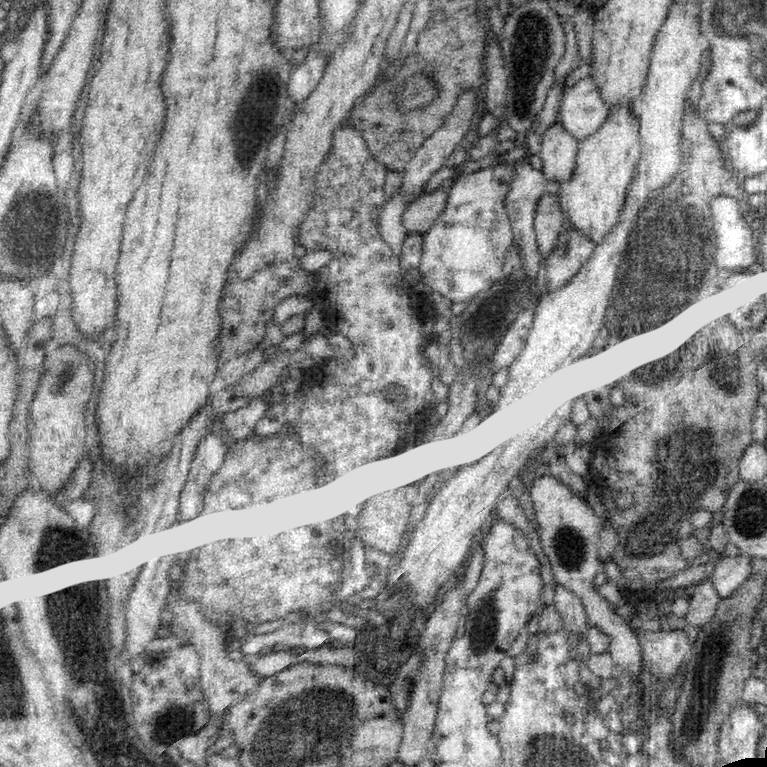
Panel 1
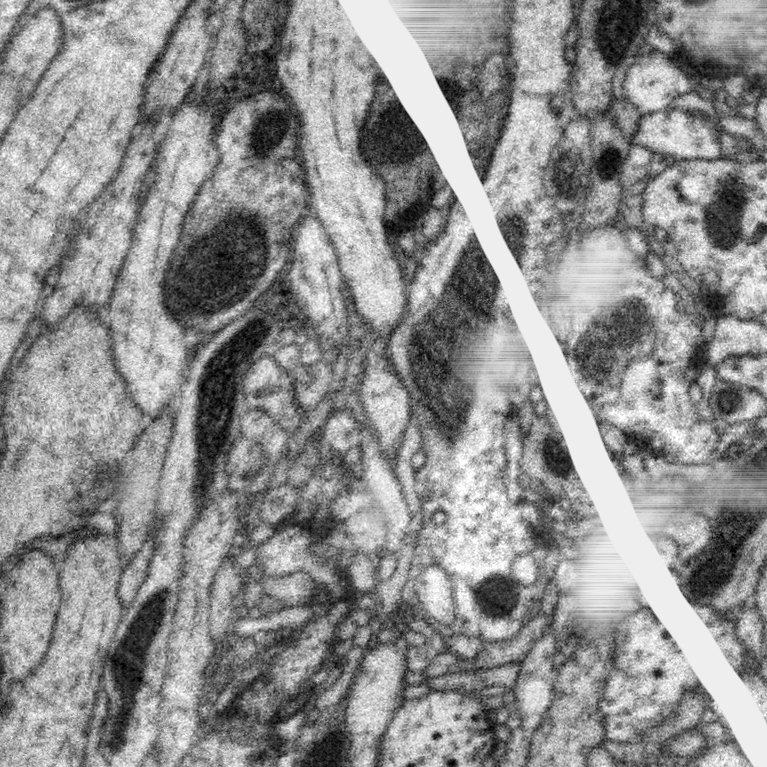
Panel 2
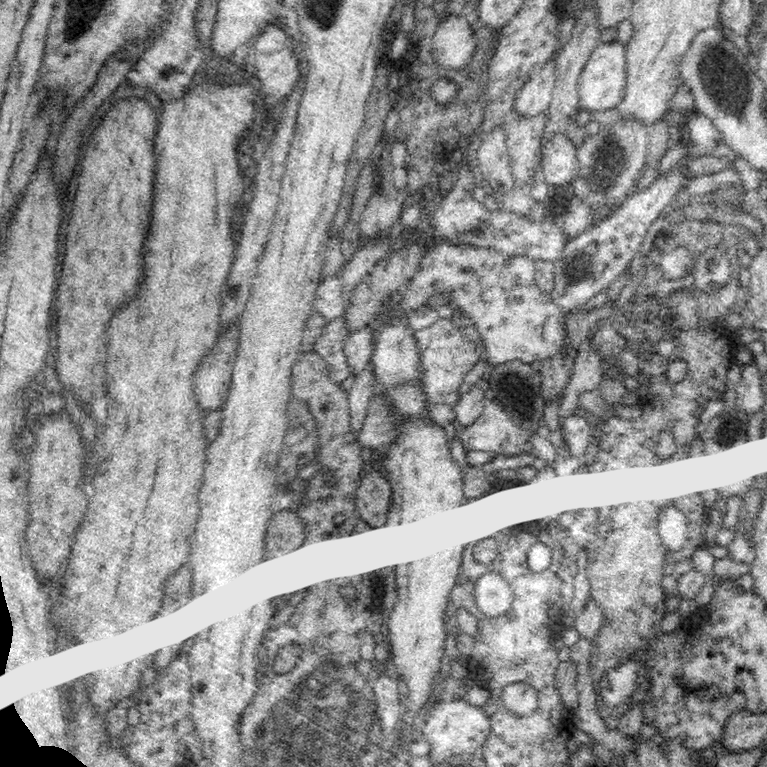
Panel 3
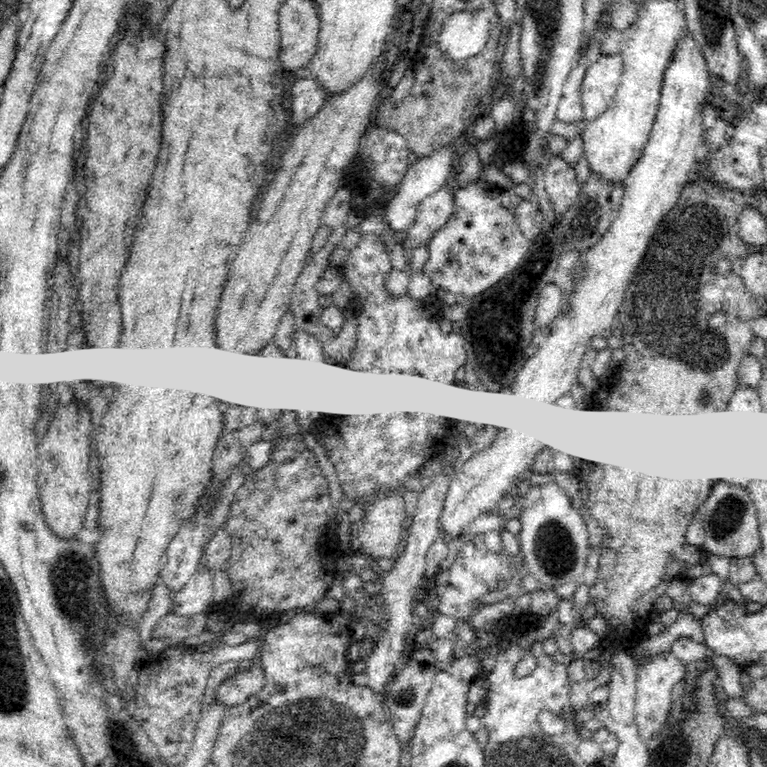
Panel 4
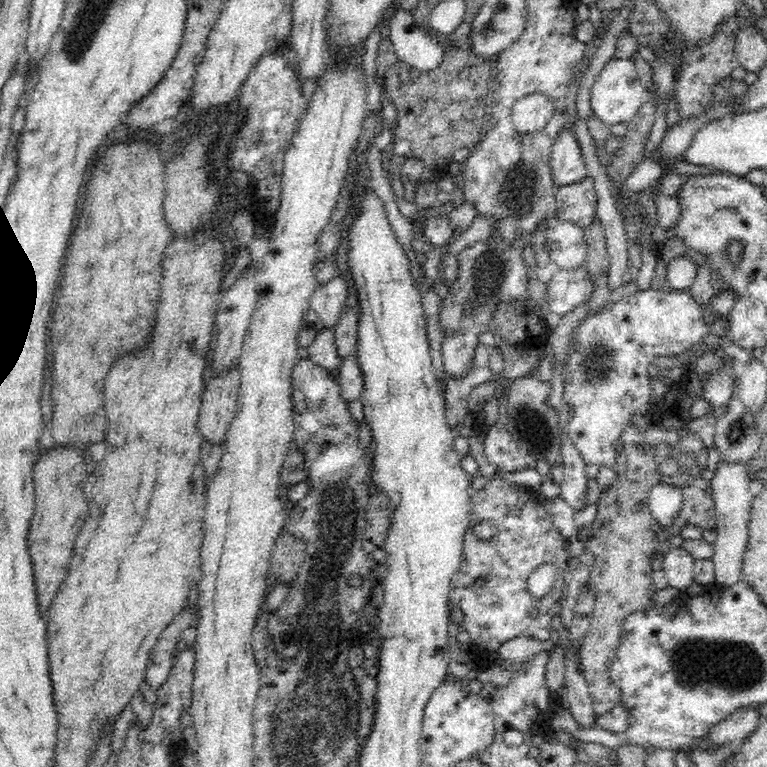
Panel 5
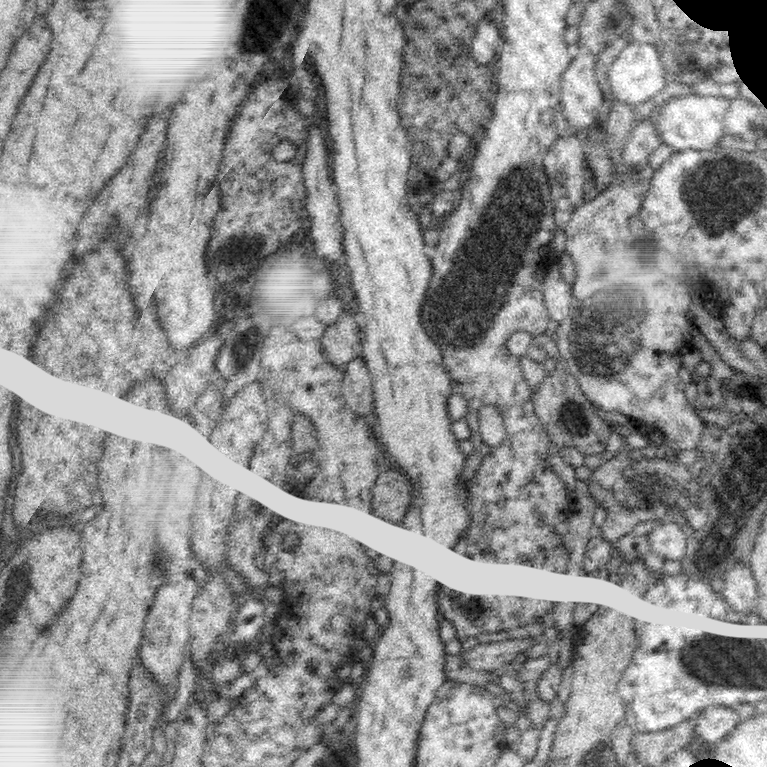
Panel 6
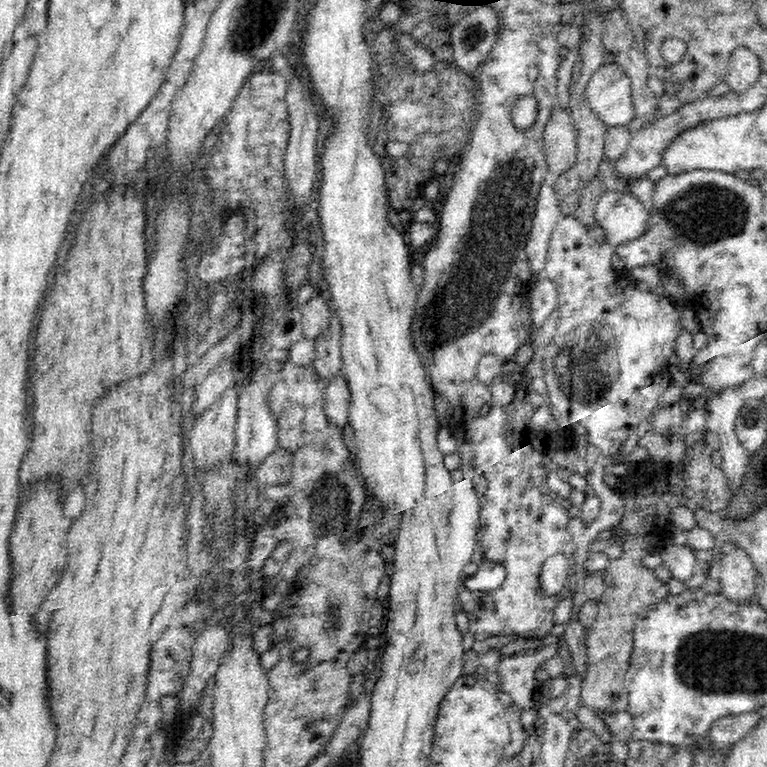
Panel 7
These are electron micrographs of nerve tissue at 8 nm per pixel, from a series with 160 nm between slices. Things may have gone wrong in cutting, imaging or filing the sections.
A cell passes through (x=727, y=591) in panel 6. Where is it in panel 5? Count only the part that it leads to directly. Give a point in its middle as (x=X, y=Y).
(x=730, y=485)

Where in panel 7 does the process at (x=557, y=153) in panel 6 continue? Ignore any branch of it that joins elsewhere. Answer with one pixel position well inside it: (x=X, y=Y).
(x=548, y=213)

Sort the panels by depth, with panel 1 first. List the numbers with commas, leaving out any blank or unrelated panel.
1, 4, 3, 5, 7, 6, 2

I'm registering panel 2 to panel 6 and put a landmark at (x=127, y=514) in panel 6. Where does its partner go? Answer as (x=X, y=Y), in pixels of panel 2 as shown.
(x=111, y=520)

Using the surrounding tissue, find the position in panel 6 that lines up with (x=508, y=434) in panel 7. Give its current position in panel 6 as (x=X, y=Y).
(x=530, y=404)

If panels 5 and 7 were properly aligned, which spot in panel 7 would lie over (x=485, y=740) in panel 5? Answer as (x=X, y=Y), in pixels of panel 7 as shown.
(x=495, y=737)

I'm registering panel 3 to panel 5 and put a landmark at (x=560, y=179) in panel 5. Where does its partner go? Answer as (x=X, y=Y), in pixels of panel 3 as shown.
(x=556, y=167)

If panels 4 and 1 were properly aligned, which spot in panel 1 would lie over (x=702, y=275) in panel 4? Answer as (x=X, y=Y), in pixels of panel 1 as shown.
(x=689, y=288)

